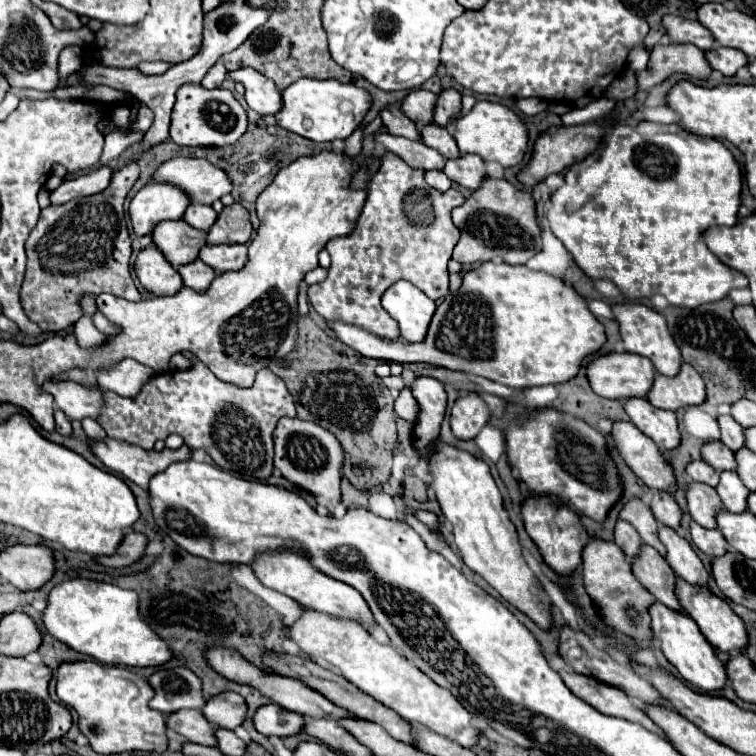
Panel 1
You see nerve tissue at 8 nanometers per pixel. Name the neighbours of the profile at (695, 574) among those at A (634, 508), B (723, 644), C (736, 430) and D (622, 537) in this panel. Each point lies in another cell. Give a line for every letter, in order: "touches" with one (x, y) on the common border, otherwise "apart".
A: touches (660, 541)
B: touches (689, 582)
C: apart
D: apart

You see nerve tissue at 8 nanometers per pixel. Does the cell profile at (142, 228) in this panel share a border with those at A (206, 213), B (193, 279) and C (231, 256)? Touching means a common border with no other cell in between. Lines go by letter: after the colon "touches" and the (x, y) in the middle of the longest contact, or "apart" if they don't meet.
A: touches (185, 210)
B: apart
C: apart

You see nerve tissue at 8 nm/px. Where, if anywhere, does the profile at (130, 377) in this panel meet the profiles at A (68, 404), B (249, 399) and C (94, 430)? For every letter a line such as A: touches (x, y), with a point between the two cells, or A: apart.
A: touches (99, 386)
B: touches (128, 396)
C: apart

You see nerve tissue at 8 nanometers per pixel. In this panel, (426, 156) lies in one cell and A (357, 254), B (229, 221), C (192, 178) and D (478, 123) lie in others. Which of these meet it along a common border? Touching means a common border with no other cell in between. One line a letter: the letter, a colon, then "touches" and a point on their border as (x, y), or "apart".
A: touches (403, 160)
B: apart
C: apart
D: apart

